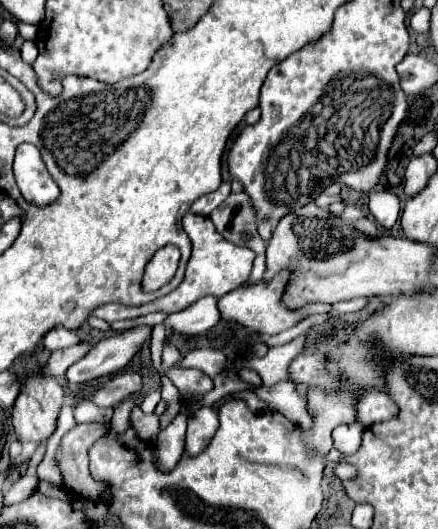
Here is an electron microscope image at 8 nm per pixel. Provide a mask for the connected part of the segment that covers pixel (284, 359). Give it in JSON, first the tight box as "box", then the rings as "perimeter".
{"box":[243,335,307,385],"perimeter":[[[299,335],[297,339],[293,339],[287,345],[281,347],[269,347],[265,357],[255,357],[255,355],[247,355],[243,359],[243,367],[253,369],[261,375],[263,385],[275,385],[279,381],[291,381],[289,377],[289,365],[291,361],[303,351],[307,341],[307,335]]]}

